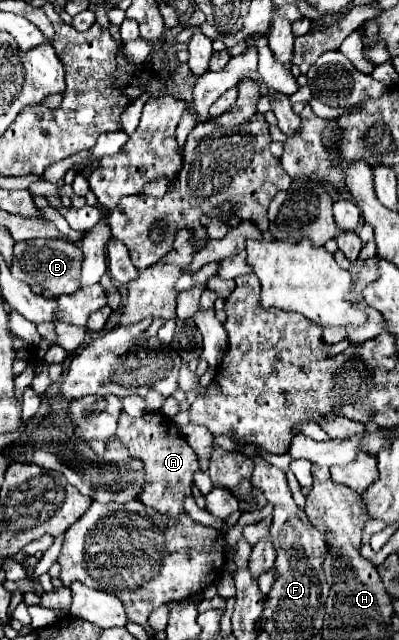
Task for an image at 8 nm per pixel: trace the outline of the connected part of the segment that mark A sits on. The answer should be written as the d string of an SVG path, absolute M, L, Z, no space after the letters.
M122 412L116 436L124 442L124 446L130 450L132 456L144 460L144 468L148 474L138 500L162 514L178 516L182 512L184 498L190 496L192 474L198 470L198 458L174 420L158 412L146 413L139 418L131 418L126 412Z

